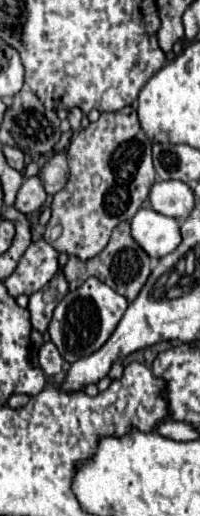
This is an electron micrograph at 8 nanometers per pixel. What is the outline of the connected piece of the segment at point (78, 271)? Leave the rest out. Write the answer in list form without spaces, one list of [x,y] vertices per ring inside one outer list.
[[[121,222],[113,234],[109,244],[105,246],[103,252],[99,252],[95,258],[89,260],[79,260],[79,258],[69,258],[67,264],[61,268],[63,276],[67,278],[67,284],[71,290],[79,288],[87,278],[95,276],[101,282],[105,282],[107,286],[111,286],[115,292],[123,294],[129,302],[139,294],[139,290],[143,288],[143,284],[147,282],[149,274],[151,274],[151,266],[149,266],[149,256],[147,252],[133,240],[131,230],[129,230],[129,222]]]

